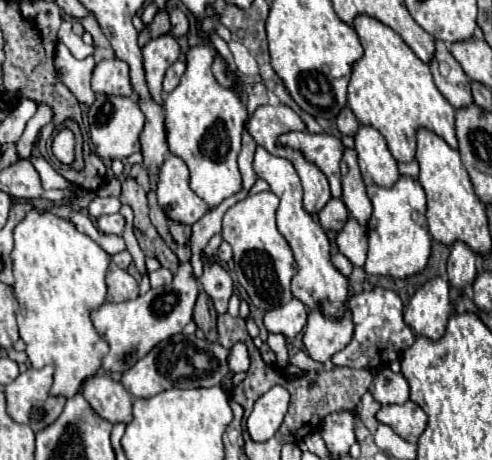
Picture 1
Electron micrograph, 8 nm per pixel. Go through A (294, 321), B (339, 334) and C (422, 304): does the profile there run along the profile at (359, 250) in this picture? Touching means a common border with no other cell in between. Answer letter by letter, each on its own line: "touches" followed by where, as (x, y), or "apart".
A: apart
B: apart
C: apart

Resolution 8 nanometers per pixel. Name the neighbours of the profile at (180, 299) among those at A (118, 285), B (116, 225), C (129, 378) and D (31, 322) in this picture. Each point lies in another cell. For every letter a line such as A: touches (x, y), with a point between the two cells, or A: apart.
A: touches (122, 301)
B: apart
C: touches (150, 351)
D: touches (98, 333)

